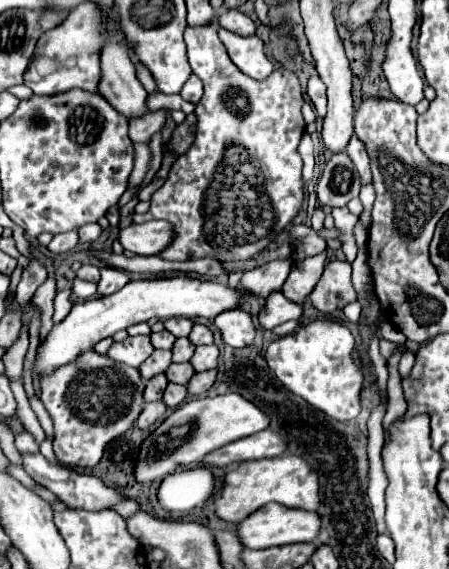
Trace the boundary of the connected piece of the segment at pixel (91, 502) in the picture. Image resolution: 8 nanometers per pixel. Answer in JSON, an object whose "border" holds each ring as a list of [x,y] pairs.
{"border":[[[23,454],[23,468],[25,472],[39,482],[41,486],[49,488],[53,494],[57,494],[69,508],[83,508],[83,510],[91,510],[91,512],[101,512],[101,510],[111,510],[115,504],[119,504],[121,500],[125,500],[115,488],[107,486],[105,482],[101,482],[97,476],[87,476],[87,474],[79,474],[79,472],[69,472],[65,468],[53,466],[49,464],[41,454]]]}

